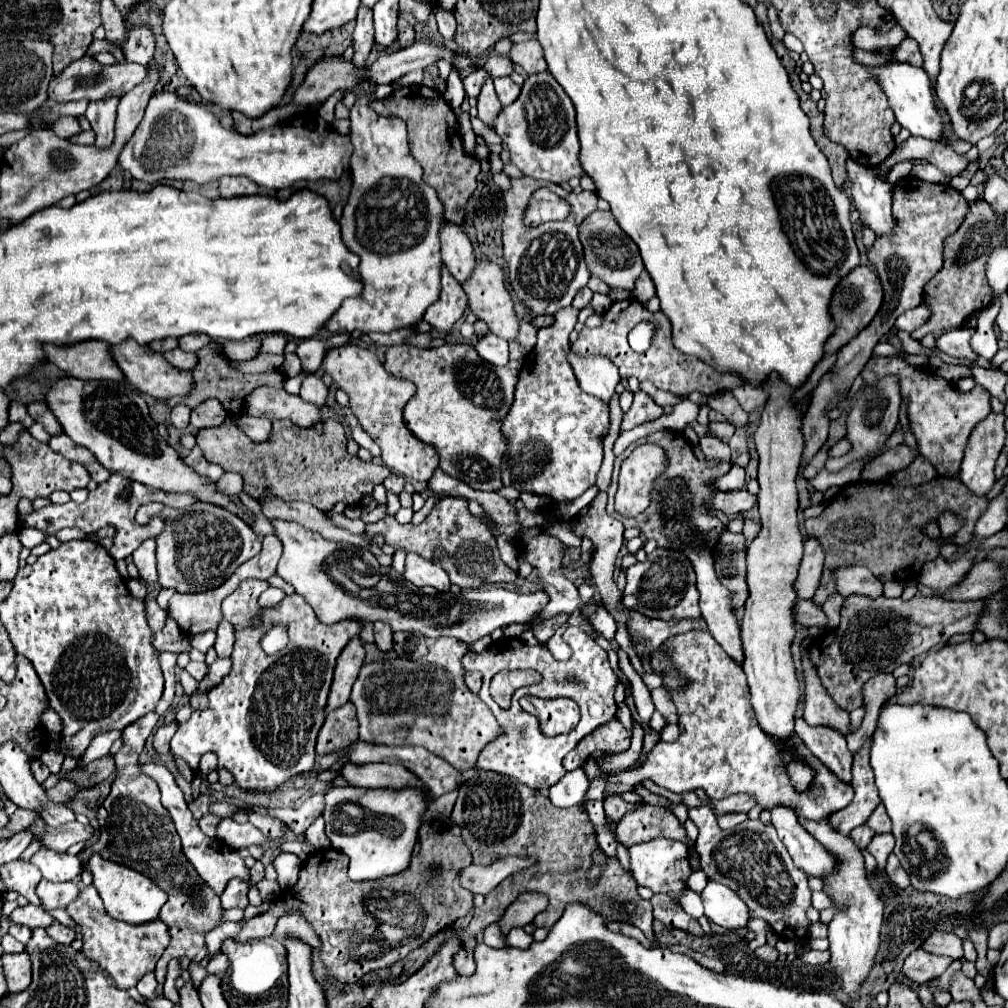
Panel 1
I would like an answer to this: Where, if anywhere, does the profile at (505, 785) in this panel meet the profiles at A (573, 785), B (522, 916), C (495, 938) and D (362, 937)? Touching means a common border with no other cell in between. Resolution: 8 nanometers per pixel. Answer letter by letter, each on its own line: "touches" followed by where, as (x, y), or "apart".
A: touches (563, 807)
B: touches (524, 892)
C: touches (487, 926)
D: touches (467, 848)

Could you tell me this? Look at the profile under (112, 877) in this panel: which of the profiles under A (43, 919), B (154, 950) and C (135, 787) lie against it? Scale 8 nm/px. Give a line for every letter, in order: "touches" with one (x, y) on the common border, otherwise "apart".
A: apart
B: touches (116, 918)
C: touches (134, 870)

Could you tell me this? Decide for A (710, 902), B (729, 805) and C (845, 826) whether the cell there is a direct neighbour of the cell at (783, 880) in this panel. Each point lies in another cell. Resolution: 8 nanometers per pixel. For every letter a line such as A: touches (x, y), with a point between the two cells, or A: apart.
A: touches (735, 892)
B: touches (711, 809)
C: apart

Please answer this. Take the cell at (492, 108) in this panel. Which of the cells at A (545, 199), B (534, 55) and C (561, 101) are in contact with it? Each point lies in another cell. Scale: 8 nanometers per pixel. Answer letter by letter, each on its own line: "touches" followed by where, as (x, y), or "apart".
A: apart
B: apart
C: touches (496, 117)

